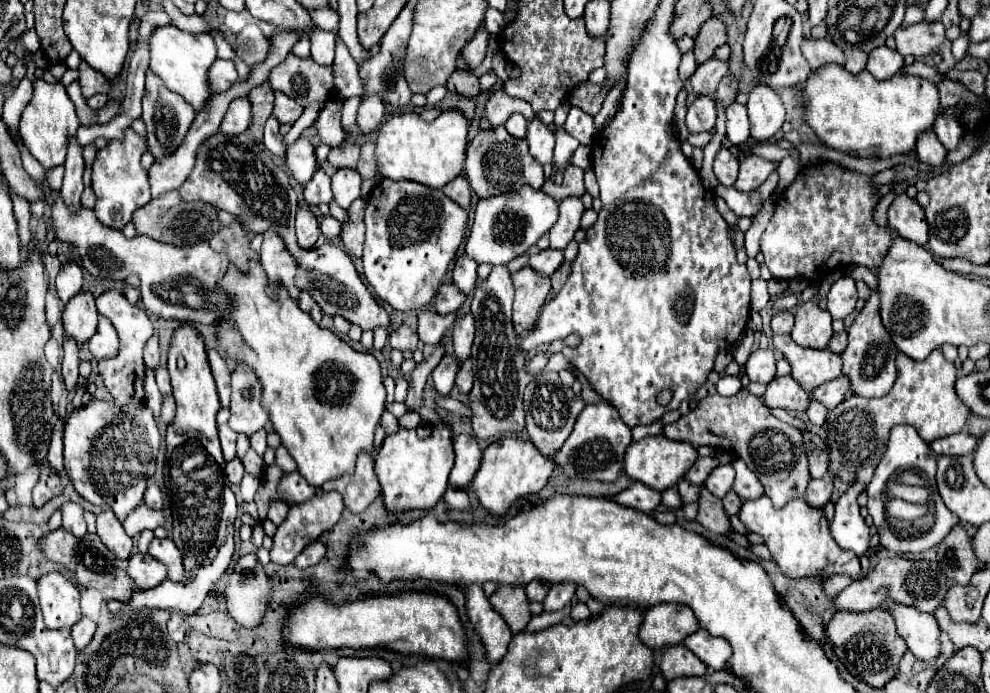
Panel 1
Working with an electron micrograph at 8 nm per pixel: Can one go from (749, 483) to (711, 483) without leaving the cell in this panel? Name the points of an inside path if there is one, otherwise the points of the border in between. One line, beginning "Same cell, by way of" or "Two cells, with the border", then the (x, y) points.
Two cells, with the border (731, 464), (733, 465), (733, 468), (736, 470), (736, 478), (732, 489)

